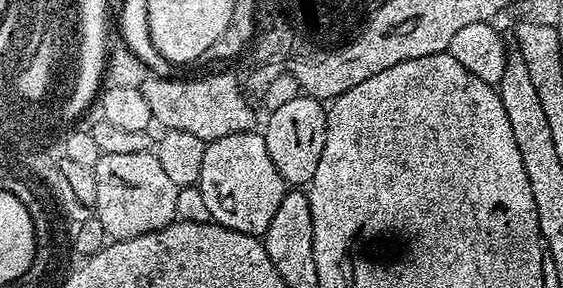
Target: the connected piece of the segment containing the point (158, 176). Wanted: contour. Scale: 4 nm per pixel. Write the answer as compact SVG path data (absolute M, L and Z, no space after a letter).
M155 152L126 155L101 153L90 170L94 175L96 192L94 215L109 238L153 233L177 220L179 188L166 176L166 171L162 171L162 163L158 163Z

